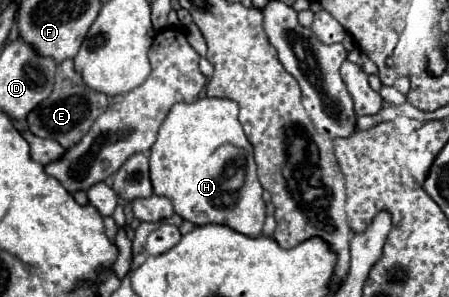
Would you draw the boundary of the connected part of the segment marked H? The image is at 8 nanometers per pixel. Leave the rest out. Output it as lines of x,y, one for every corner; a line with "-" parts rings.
199,98
193,104
175,104
151,148
149,174
153,192
169,198
183,220
197,226
223,224
257,238
265,222
263,188
257,180
253,148
243,134
237,112
237,104
227,98

